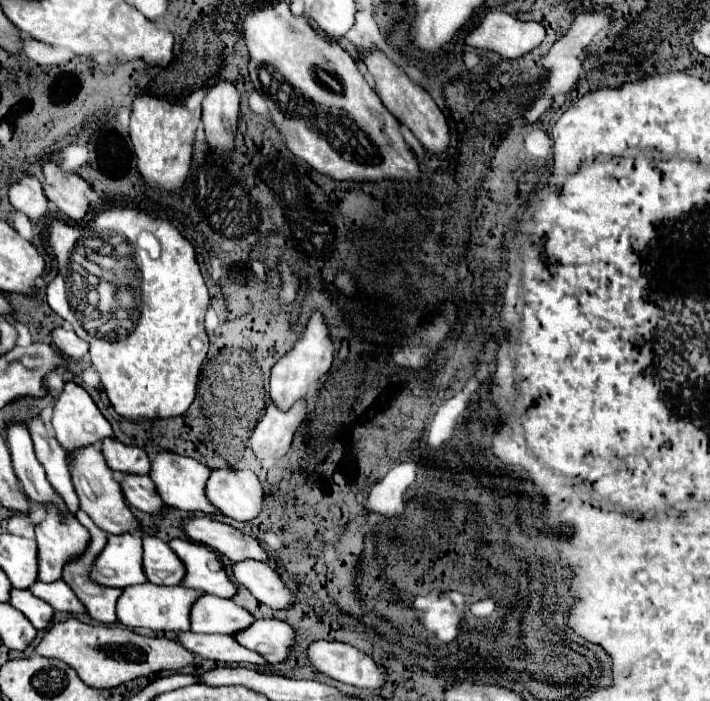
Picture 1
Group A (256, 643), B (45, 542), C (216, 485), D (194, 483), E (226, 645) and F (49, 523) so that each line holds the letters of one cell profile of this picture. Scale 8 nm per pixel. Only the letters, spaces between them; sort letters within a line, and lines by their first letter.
A
B F
C
D
E

